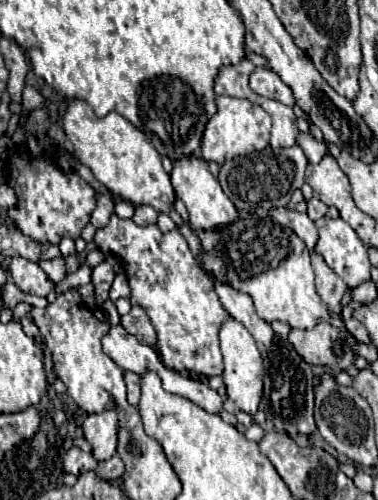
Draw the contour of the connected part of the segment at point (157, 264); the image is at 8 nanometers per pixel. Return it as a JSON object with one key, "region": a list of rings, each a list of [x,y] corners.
{"region":[[[112,214],[110,222],[104,228],[98,228],[94,236],[94,244],[98,246],[100,252],[120,258],[130,284],[130,302],[132,306],[144,308],[144,312],[152,320],[152,326],[156,328],[158,334],[158,352],[162,356],[164,366],[178,370],[178,364],[182,364],[188,372],[196,372],[208,378],[222,374],[224,362],[220,354],[218,330],[226,322],[226,318],[230,318],[230,314],[226,314],[226,308],[222,306],[210,278],[200,270],[194,256],[190,254],[190,248],[186,246],[186,238],[182,238],[182,234],[178,234],[176,228],[170,232],[160,232],[156,224],[138,226],[134,224],[134,220],[122,220],[116,214]]]}

